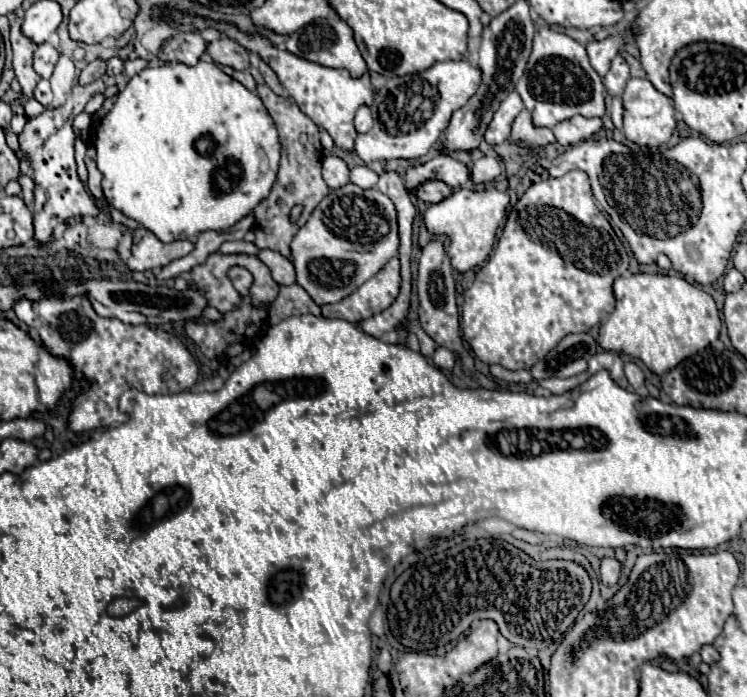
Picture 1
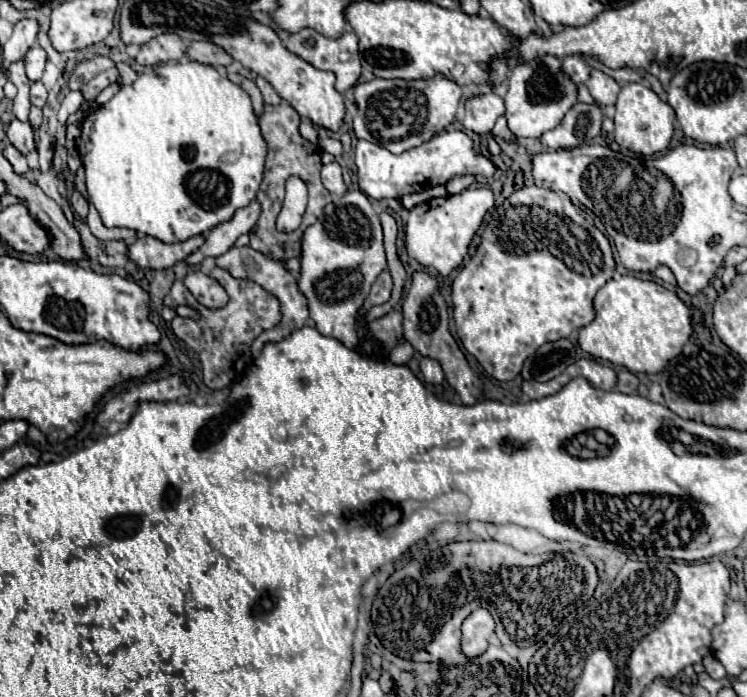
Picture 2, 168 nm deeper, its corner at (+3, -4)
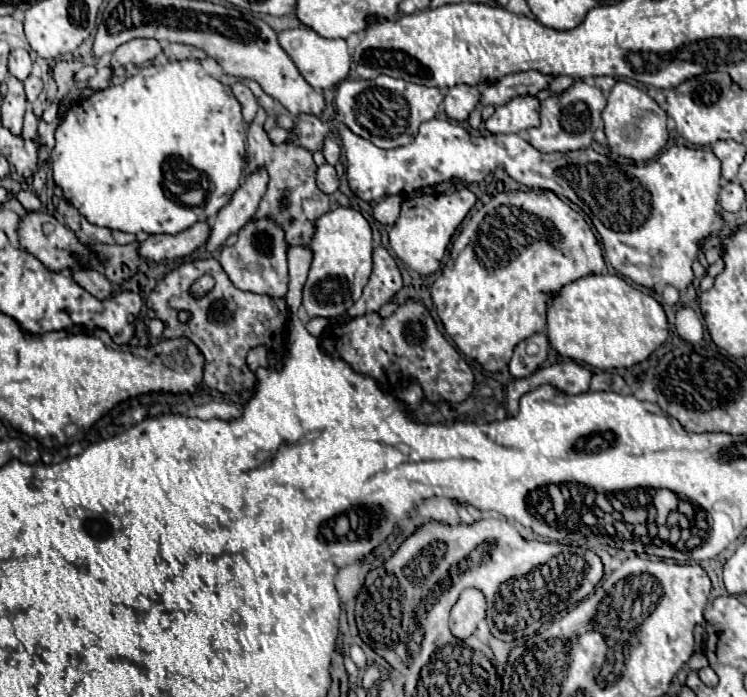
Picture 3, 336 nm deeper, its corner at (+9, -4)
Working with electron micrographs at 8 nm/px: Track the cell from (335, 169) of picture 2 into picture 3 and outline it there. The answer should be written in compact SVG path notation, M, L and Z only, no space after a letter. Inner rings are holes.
M325 163L325 165L321 165L317 169L317 187L327 195L331 195L331 193L335 193L339 189L339 177L337 177L333 165Z

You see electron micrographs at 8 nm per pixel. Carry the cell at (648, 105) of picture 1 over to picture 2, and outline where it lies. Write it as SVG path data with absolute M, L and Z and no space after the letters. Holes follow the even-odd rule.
M627 83L623 85L617 97L617 111L613 121L615 121L615 141L621 147L627 147L629 151L641 155L655 155L669 147L669 141L673 137L675 111L665 101L661 101L649 87L643 87L641 83Z

